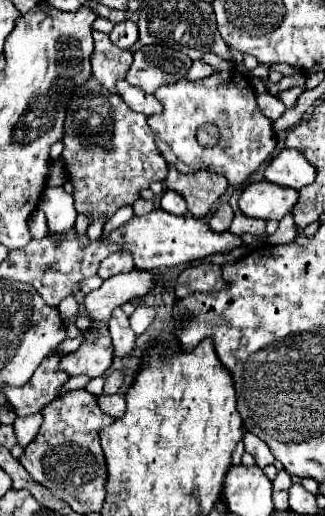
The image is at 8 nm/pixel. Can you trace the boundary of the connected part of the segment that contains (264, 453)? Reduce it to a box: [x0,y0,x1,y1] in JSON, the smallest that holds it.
[243,433,275,469]

